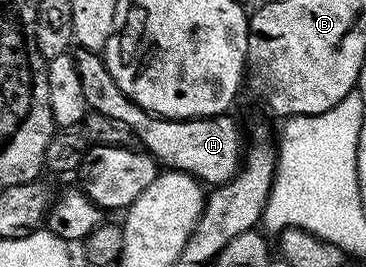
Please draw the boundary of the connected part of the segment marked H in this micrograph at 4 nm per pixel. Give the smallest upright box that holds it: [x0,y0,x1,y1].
[74,46,242,185]

